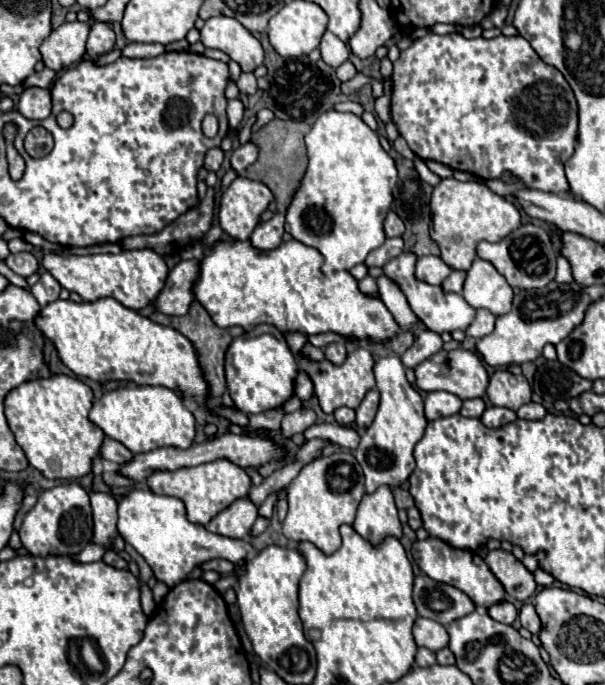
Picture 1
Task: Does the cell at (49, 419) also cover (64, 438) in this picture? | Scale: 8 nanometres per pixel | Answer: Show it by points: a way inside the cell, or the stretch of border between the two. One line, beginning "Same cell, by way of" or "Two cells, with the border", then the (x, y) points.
Same cell, by way of (55, 429)

